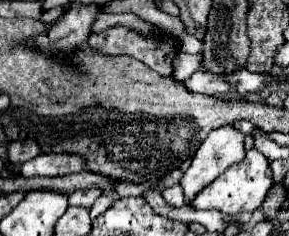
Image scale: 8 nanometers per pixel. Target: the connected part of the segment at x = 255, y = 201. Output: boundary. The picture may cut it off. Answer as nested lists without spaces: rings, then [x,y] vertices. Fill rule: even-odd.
[[[253,147],[253,149],[247,151],[243,161],[233,163],[209,187],[205,187],[193,199],[193,207],[197,207],[197,209],[217,209],[217,211],[227,213],[227,215],[253,213],[265,201],[269,187],[273,187],[273,173],[271,173],[271,167],[269,167],[269,159]]]

